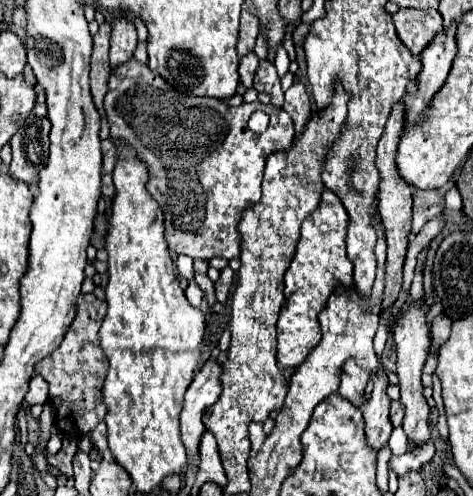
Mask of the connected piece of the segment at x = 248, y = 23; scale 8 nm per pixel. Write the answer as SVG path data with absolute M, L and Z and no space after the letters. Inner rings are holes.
M243 10L241 26L239 26L239 42L237 42L239 56L245 56L249 50L253 50L257 34L259 34L259 18L255 14Z

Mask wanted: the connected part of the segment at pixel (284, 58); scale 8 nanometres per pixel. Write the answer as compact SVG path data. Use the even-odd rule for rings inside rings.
M279 42L277 56L275 56L275 66L277 66L277 74L279 74L279 78L283 78L283 76L287 74L289 64L291 64L291 60L289 60L289 56L287 56L287 50L285 50L283 42Z

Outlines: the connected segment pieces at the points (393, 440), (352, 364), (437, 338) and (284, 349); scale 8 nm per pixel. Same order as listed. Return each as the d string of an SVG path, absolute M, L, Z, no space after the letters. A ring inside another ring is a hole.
M402 426L394 427L388 441L388 446L393 455L401 455L407 452L407 436Z
M351 358L345 362L343 370L341 370L341 386L339 386L339 394L343 398L347 398L349 402L353 402L355 406L361 406L363 404L363 390L365 390L365 384L369 380L371 372L367 368L361 368L357 366L357 362Z
M439 314L439 316L433 320L431 332L433 332L433 342L431 342L431 346L439 348L439 346L449 338L449 332L451 332L451 320L449 320L445 314Z
M331 190L323 192L321 206L301 226L301 238L285 272L285 304L277 322L277 362L283 368L297 368L307 354L319 344L319 312L327 306L331 294L339 288L349 290L353 286L353 262L345 254L345 234L349 216L339 196Z

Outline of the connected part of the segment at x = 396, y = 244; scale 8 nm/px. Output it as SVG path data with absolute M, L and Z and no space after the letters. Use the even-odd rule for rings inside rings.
M399 104L391 112L391 118L387 120L383 138L377 144L377 158L375 164L381 174L381 188L379 188L379 212L381 212L381 224L385 228L385 238L387 238L387 272L385 272L385 294L383 294L383 310L389 308L401 290L401 270L403 270L403 260L405 252L409 246L409 234L411 234L411 204L413 204L413 192L411 186L401 180L397 166L395 166L395 156L397 156L397 146L399 138L403 134L403 112L405 106Z

